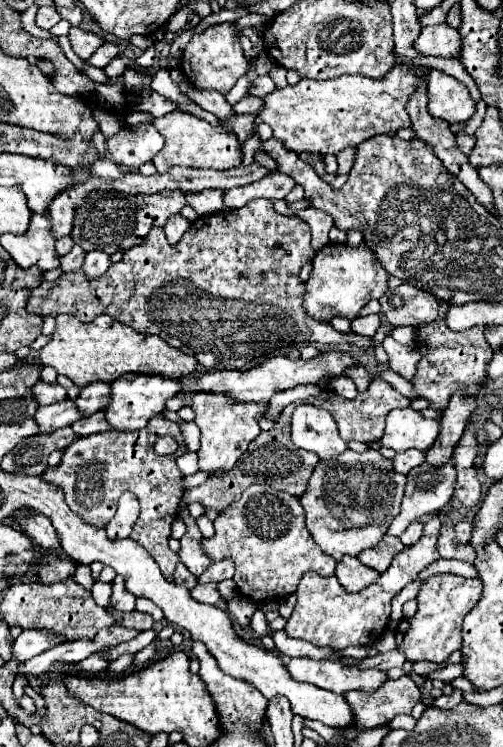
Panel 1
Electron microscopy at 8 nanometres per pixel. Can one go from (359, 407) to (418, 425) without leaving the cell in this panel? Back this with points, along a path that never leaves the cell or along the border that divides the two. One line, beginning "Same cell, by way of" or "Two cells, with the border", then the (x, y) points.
Two cells, with the border (380, 441), (385, 432), (385, 421), (388, 417), (388, 414), (392, 410), (395, 410), (396, 408), (405, 408), (410, 406)

